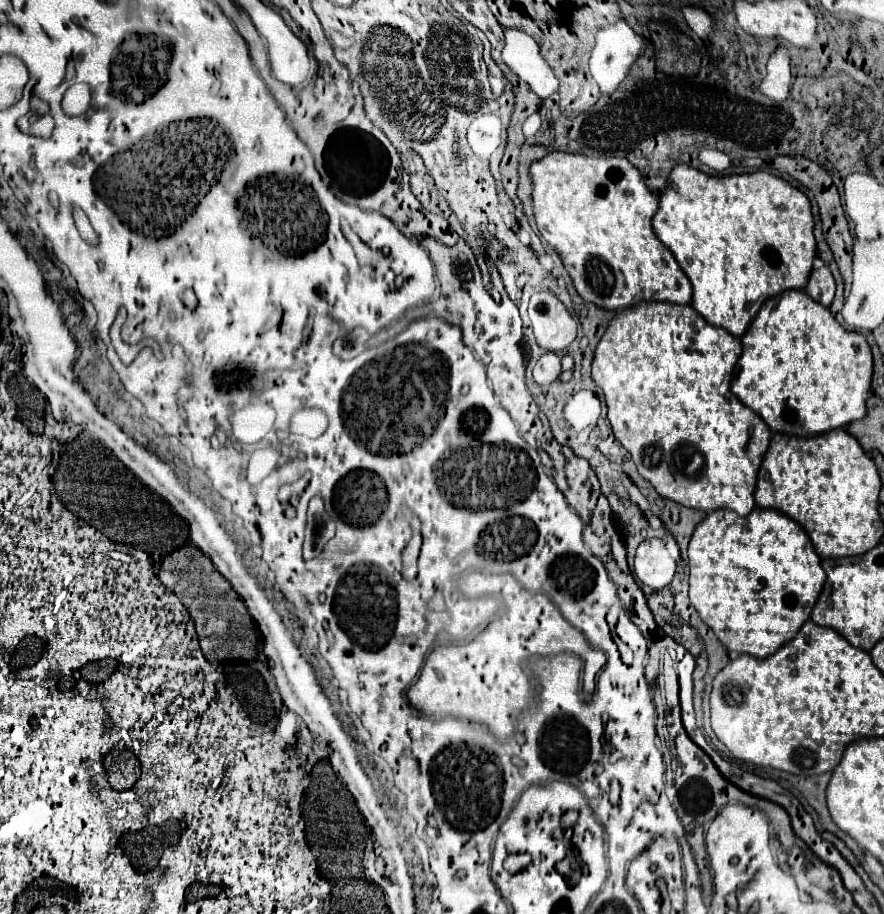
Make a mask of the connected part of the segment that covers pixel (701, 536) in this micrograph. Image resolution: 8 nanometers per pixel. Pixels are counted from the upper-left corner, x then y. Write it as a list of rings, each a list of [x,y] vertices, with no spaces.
[[[754,507],[752,513],[748,517],[740,517],[738,513],[732,513],[730,509],[716,509],[712,513],[708,513],[694,529],[690,545],[688,545],[688,561],[690,561],[690,601],[696,607],[696,611],[700,613],[702,621],[716,633],[716,637],[722,641],[722,645],[730,651],[738,651],[738,653],[748,653],[752,657],[768,657],[774,655],[778,651],[778,647],[784,645],[784,641],[790,641],[798,629],[804,625],[804,621],[810,619],[812,607],[822,591],[822,583],[826,579],[824,569],[820,567],[820,557],[816,555],[810,537],[806,535],[806,531],[792,521],[788,515],[776,511],[776,509],[760,509]]]

